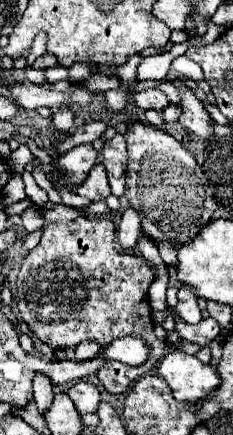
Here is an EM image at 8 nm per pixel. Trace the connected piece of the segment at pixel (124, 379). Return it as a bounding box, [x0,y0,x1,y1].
[16,217,164,393]

